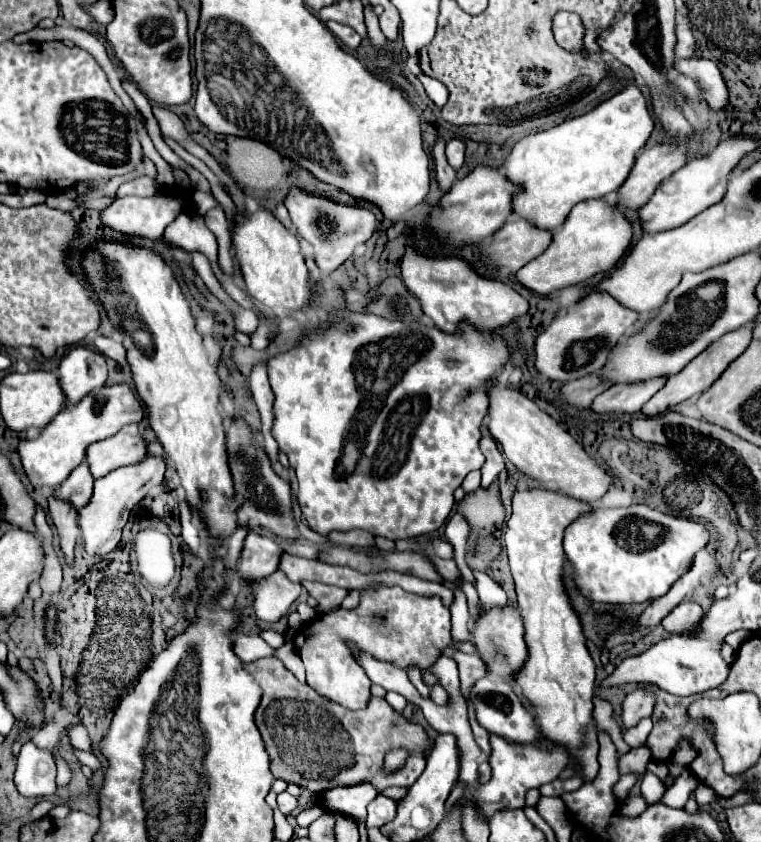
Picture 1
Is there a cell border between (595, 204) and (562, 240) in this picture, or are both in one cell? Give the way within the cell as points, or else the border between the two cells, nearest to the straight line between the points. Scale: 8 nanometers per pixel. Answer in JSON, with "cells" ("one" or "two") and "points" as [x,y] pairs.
{"cells":"one","points":[[579,219]]}

